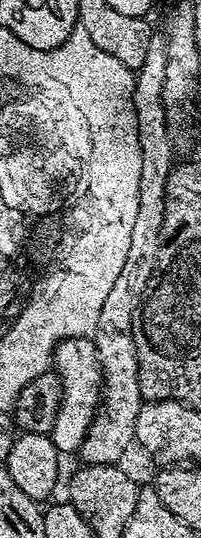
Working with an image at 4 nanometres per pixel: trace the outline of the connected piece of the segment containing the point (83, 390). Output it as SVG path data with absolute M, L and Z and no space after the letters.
M91 337L65 338L56 347L54 373L60 378L64 395L58 408L58 420L50 435L61 455L75 455L84 442L92 421L96 419L102 406L102 387L104 371L100 369L100 357L96 354L96 344Z

